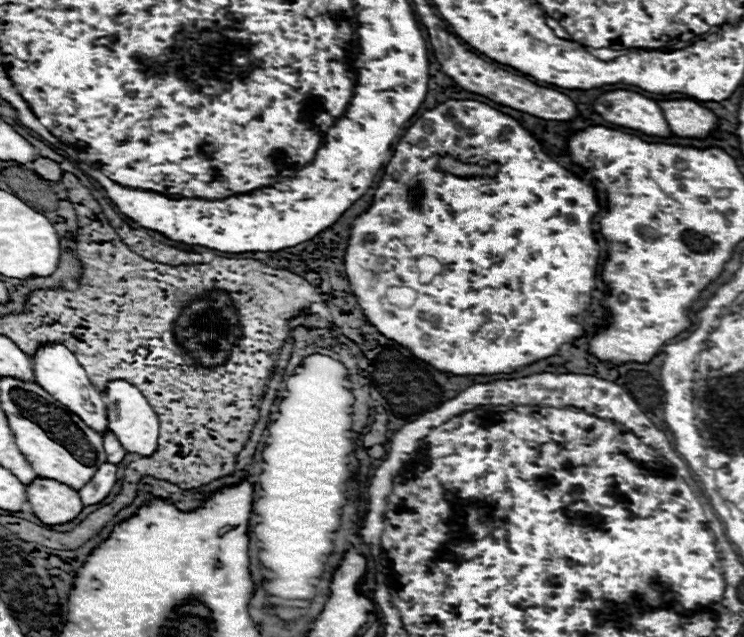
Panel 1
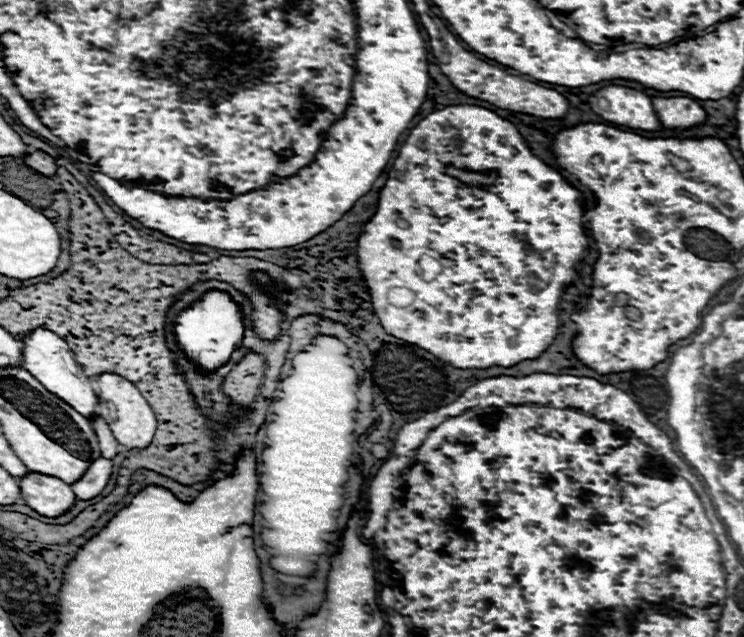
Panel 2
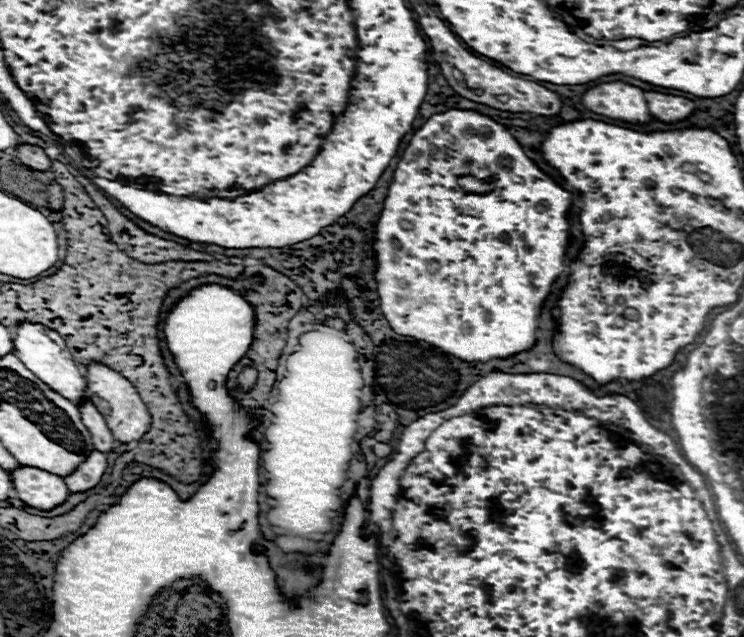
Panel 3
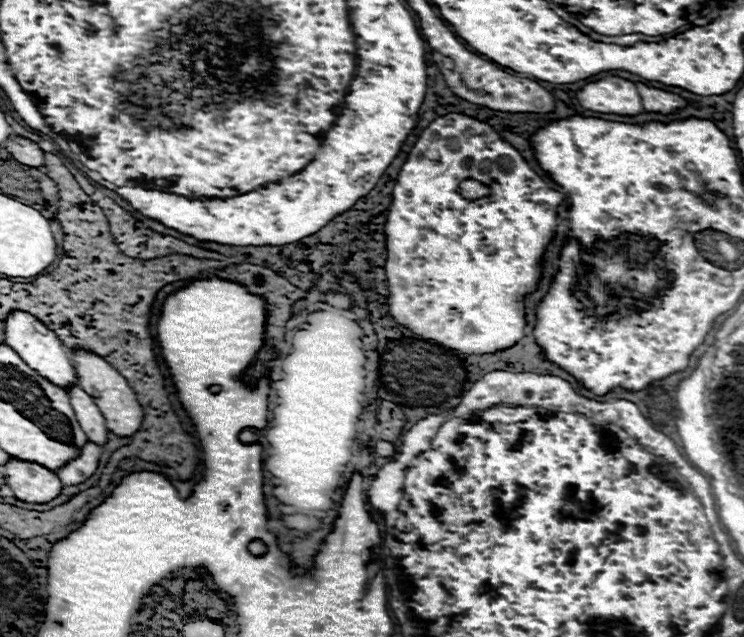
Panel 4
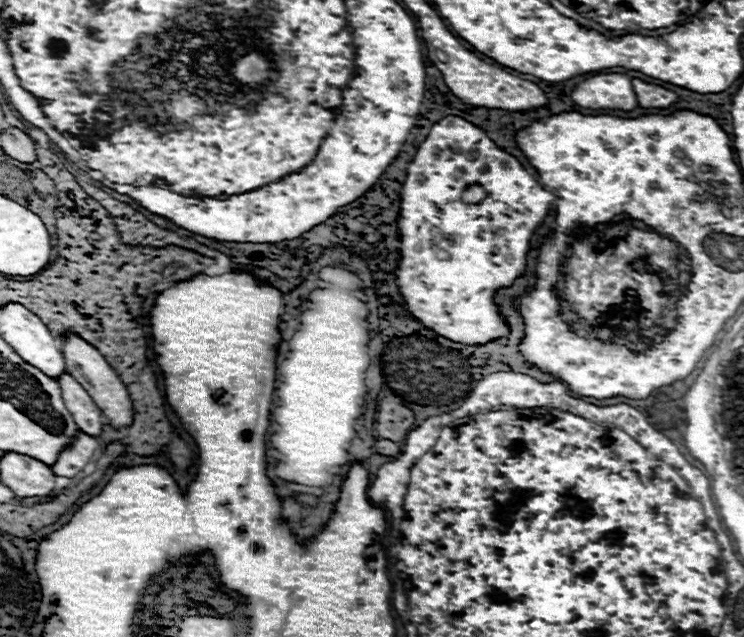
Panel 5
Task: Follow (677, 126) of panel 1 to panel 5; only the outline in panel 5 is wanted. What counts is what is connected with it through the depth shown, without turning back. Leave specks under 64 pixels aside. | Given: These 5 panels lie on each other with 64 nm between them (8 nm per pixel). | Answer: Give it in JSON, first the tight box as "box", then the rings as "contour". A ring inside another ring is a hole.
{"box":[632,78,678,108],"contour":[[[632,78],[632,88],[638,98],[638,104],[644,108],[666,108],[666,106],[674,104],[678,98],[674,92],[670,92],[662,86],[656,86],[656,84],[642,82],[640,78]]]}

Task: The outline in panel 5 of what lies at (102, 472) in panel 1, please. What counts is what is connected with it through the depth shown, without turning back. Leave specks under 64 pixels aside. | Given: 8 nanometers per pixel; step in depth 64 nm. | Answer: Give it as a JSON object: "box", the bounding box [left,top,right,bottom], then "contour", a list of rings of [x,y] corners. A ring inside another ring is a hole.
{"box":[52,430,100,478],"contour":[[[78,430],[74,442],[64,448],[56,462],[52,464],[52,470],[56,476],[66,476],[66,478],[76,478],[92,460],[92,456],[96,454],[96,450],[100,448],[100,440],[94,436],[84,434],[82,430]]]}

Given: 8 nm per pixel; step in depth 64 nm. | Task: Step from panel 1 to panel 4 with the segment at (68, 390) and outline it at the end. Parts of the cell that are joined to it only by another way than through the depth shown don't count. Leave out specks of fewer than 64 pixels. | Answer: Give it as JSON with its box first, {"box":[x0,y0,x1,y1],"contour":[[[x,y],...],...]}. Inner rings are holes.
{"box":[4,310,76,388],"contour":[[[22,310],[10,312],[4,320],[4,338],[6,338],[6,344],[14,348],[20,354],[20,358],[24,358],[26,364],[30,364],[30,368],[38,370],[38,374],[42,374],[44,378],[50,378],[50,382],[54,382],[56,386],[68,388],[70,382],[76,382],[76,374],[66,346],[58,340],[58,336],[52,330],[46,328],[44,322],[40,322],[32,314]]]}

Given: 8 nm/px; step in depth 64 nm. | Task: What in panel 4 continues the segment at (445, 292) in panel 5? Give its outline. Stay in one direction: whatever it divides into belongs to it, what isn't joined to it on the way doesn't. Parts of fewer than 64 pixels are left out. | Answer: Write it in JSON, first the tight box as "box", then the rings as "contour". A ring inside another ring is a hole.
{"box":[386,114,564,354],"contour":[[[446,114],[446,116],[436,118],[416,140],[408,160],[402,166],[402,172],[398,176],[398,182],[394,186],[392,196],[394,196],[394,200],[392,200],[392,206],[388,212],[388,220],[386,220],[386,244],[388,244],[386,278],[388,278],[388,290],[390,290],[388,302],[390,302],[392,318],[396,322],[400,322],[402,326],[406,326],[408,330],[420,334],[426,340],[434,340],[438,344],[444,344],[450,350],[466,352],[466,354],[486,354],[486,352],[504,350],[504,348],[510,348],[516,340],[520,340],[524,336],[524,326],[526,326],[522,298],[536,290],[536,284],[542,276],[540,258],[546,252],[546,248],[550,246],[550,242],[554,240],[556,220],[558,220],[556,208],[564,200],[562,194],[552,190],[548,184],[544,184],[544,180],[526,164],[526,160],[518,154],[518,150],[512,148],[510,144],[506,144],[492,130],[492,126],[478,122],[478,120],[464,116],[464,114]],[[462,178],[484,178],[484,184],[494,184],[494,188],[490,188],[490,194],[480,198],[480,200],[464,200],[460,196]]]}

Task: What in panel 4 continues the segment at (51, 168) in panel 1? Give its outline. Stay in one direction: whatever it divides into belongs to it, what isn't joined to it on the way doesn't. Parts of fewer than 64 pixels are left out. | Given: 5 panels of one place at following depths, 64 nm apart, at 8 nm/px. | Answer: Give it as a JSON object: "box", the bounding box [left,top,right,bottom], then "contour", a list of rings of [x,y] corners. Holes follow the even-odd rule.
{"box":[4,136,44,168],"contour":[[[10,136],[6,142],[4,142],[4,148],[8,150],[8,154],[12,154],[14,160],[26,164],[26,166],[32,166],[32,168],[38,168],[42,166],[44,162],[44,152],[40,150],[40,146],[24,136]]]}

